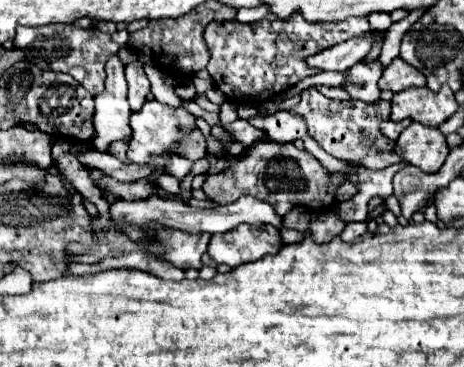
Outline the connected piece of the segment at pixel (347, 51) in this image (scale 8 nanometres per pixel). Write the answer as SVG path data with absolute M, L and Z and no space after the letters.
M373 30L367 32L367 36L359 36L355 40L347 40L343 44L337 44L333 48L327 48L311 58L307 58L309 66L321 68L321 70L349 70L351 66L355 66L359 60L363 60L371 48L375 40L383 40L385 32Z

